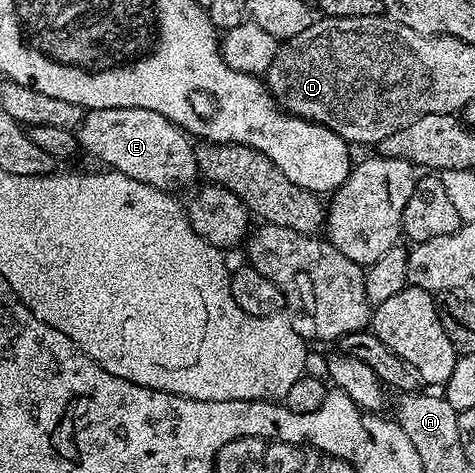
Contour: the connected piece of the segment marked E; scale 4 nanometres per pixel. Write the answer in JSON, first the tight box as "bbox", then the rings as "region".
{"bbox":[75,108,198,192],"region":[[[150,108],[87,111],[80,119],[75,136],[79,149],[104,162],[100,164],[159,190],[176,192],[179,186],[188,186],[198,178],[193,139],[166,116],[150,112]]]}

